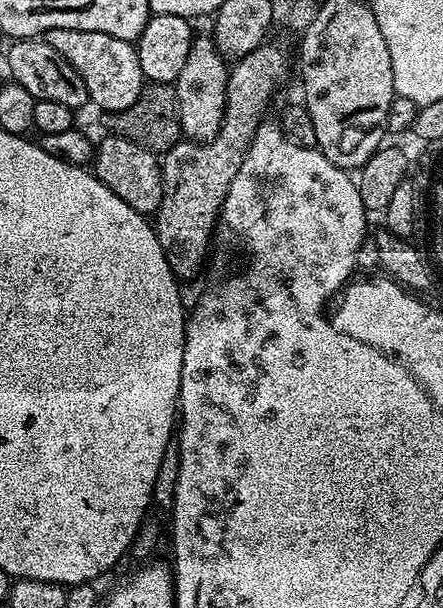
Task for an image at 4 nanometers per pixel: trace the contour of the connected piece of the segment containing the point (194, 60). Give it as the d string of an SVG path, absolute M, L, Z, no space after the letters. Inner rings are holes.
M210 34L194 36L186 64L174 83L179 100L182 134L192 142L205 142L218 135L226 109L226 81L228 64L217 51Z

